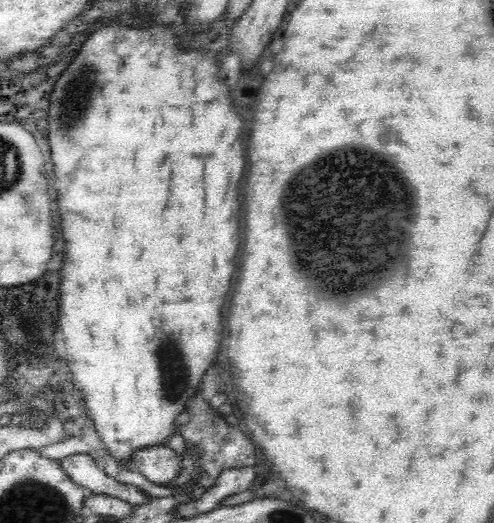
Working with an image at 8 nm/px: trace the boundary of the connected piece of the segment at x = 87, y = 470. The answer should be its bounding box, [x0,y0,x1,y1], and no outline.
[59,454,149,505]

